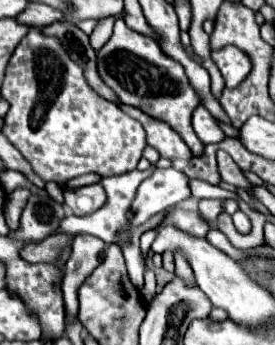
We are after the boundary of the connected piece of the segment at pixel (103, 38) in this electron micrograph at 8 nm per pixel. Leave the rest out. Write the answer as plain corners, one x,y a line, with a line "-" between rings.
110,17
110,19
102,19
100,25
94,29
94,33
90,35
90,43
94,45
96,51
100,51
100,49
106,45
106,41
110,39
110,35
112,35
112,27
114,27
114,17

